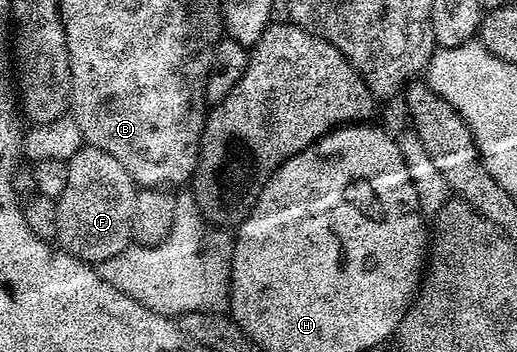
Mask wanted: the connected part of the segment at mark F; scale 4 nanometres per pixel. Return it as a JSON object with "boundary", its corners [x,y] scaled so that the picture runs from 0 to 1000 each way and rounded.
{"boundary":[[[162,415],[133,463],[133,526],[110,571],[112,699],[159,747],[178,753],[234,730],[257,690],[257,582],[265,582],[269,540],[226,446]]]}

